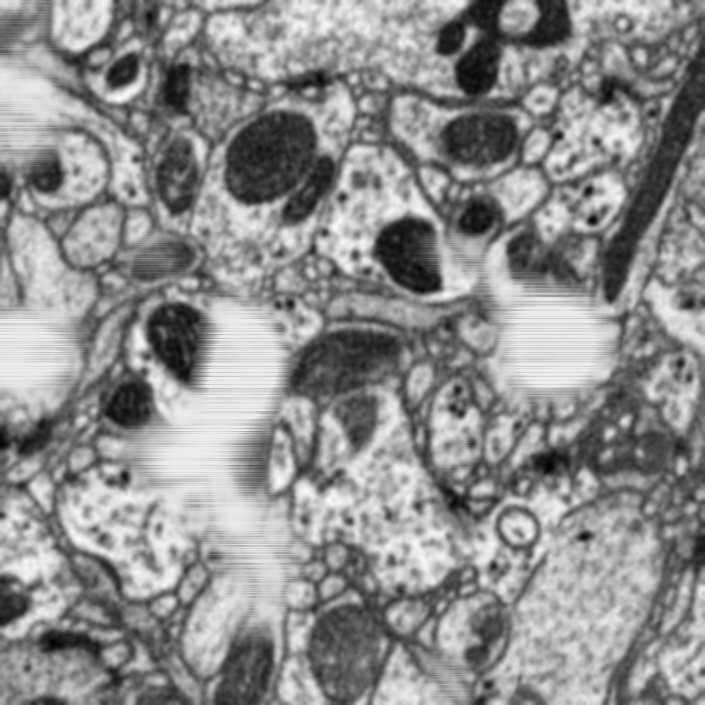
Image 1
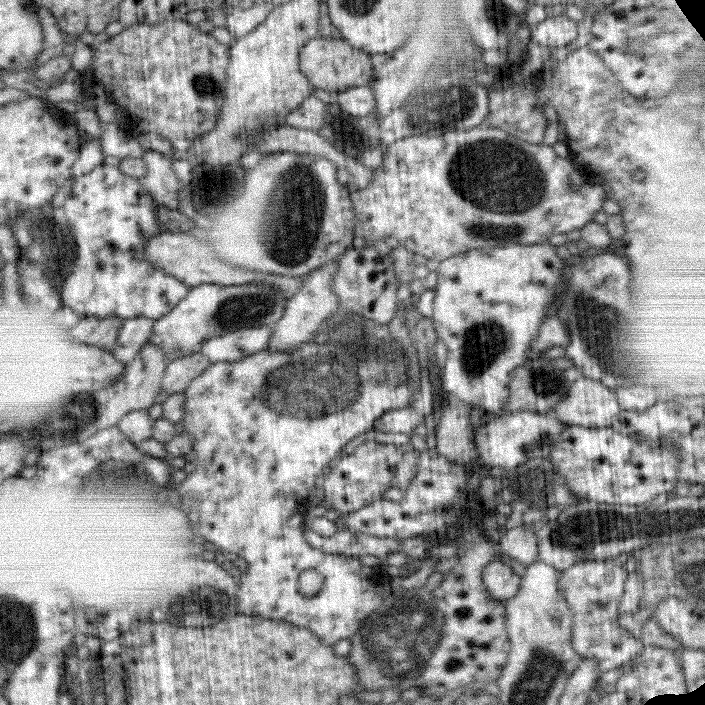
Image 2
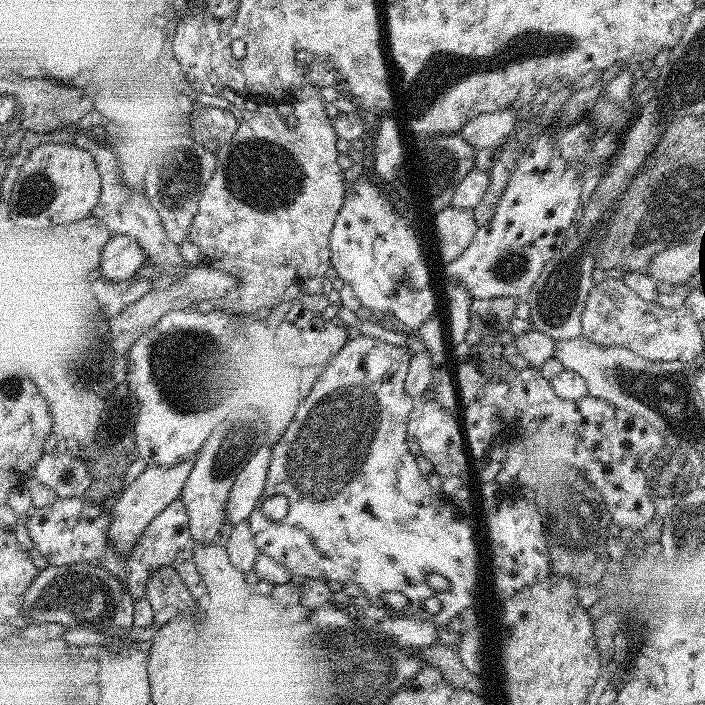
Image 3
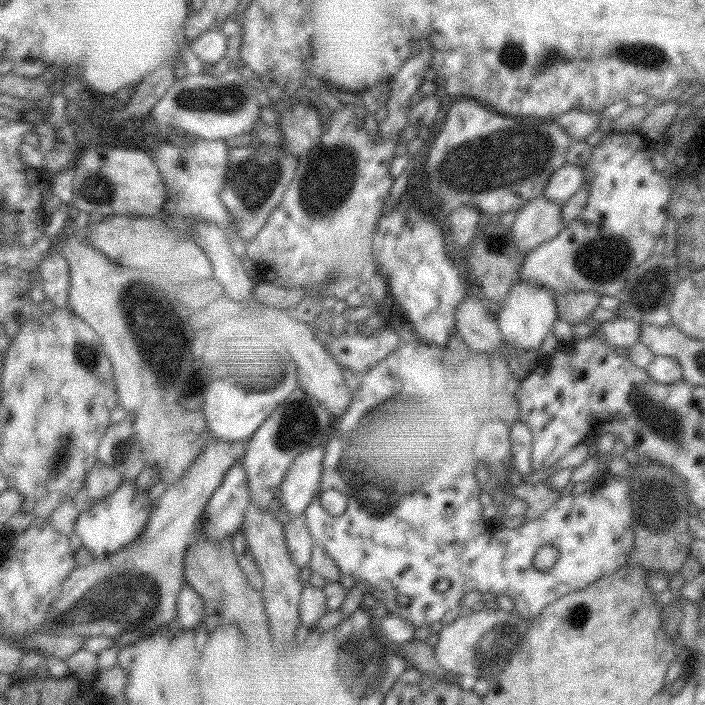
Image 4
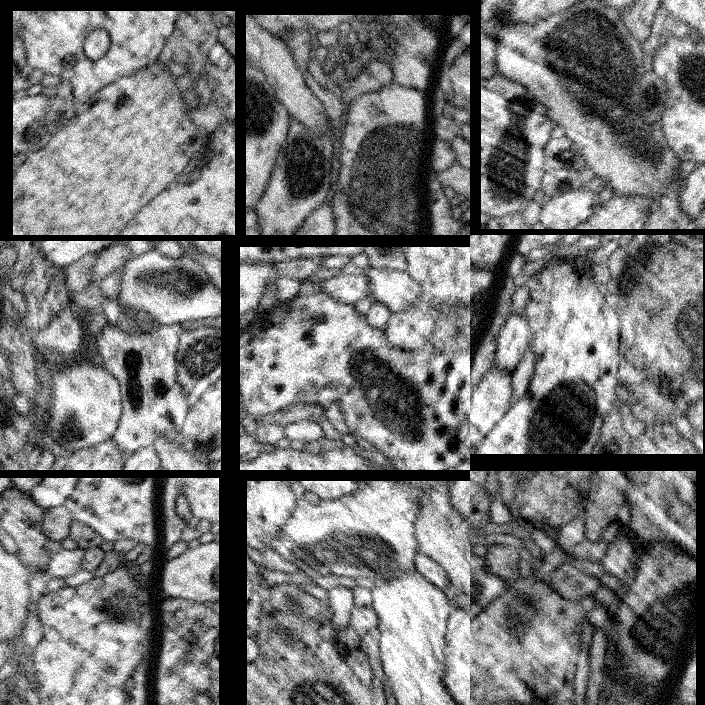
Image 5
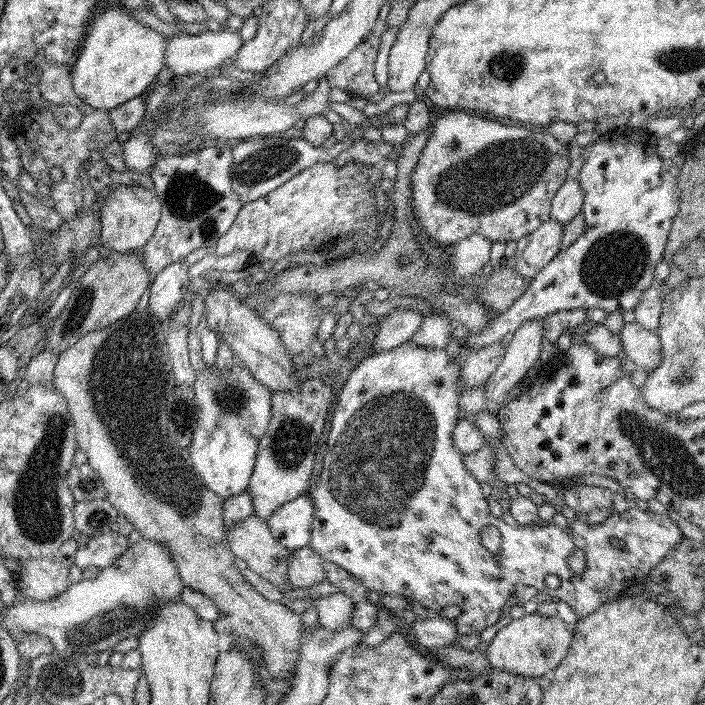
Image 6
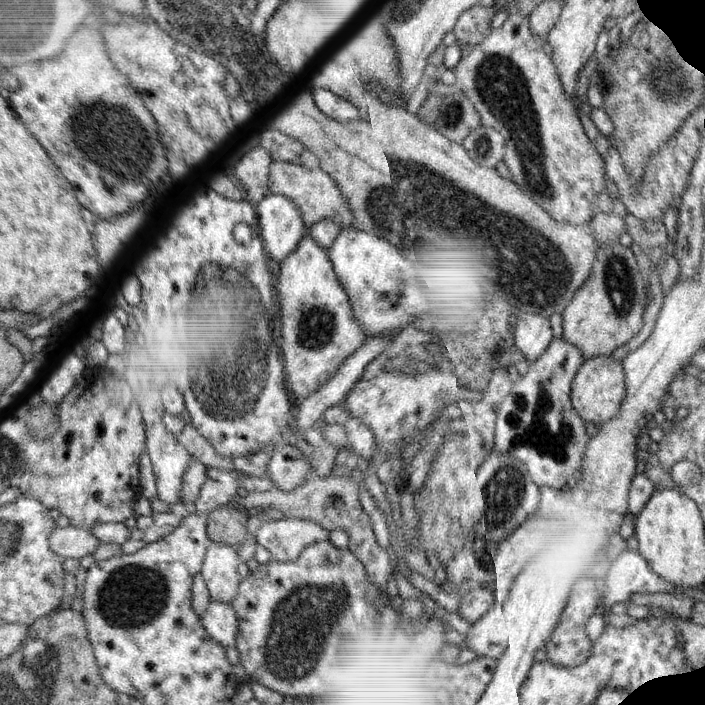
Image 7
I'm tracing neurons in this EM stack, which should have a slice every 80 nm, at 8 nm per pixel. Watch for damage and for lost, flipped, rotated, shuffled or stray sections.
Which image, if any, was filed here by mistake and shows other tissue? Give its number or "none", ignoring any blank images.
none

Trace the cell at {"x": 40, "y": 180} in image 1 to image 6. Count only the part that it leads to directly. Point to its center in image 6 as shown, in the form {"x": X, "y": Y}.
{"x": 130, "y": 218}

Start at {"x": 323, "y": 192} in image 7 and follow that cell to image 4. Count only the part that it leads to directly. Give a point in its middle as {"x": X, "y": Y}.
{"x": 282, "y": 594}

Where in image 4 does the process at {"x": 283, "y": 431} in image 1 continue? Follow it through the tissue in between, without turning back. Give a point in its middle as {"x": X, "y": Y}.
{"x": 305, "y": 475}

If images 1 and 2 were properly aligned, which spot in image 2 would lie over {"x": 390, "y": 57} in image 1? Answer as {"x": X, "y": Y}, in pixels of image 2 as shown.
{"x": 644, "y": 226}

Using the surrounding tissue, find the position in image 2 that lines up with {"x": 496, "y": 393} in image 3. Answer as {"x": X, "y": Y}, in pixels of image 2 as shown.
{"x": 458, "y": 524}

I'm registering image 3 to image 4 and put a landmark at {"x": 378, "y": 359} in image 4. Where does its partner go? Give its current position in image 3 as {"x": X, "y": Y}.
{"x": 336, "y": 349}

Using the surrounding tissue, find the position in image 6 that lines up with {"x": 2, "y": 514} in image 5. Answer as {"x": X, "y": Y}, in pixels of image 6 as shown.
{"x": 249, "y": 556}

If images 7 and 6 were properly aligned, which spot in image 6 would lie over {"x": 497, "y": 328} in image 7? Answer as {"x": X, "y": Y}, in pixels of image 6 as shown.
{"x": 187, "y": 310}

